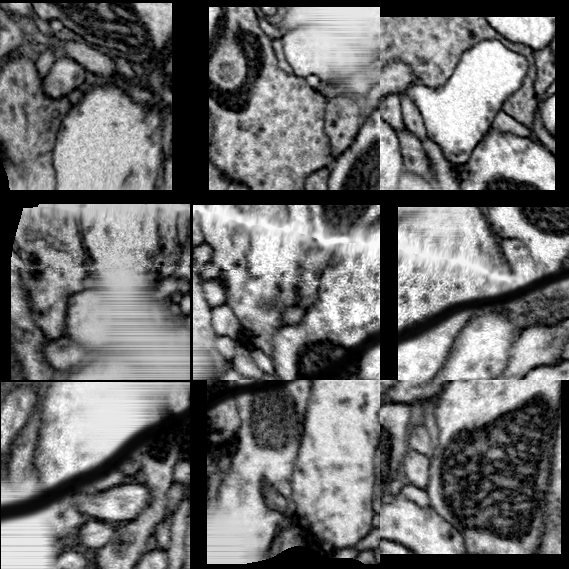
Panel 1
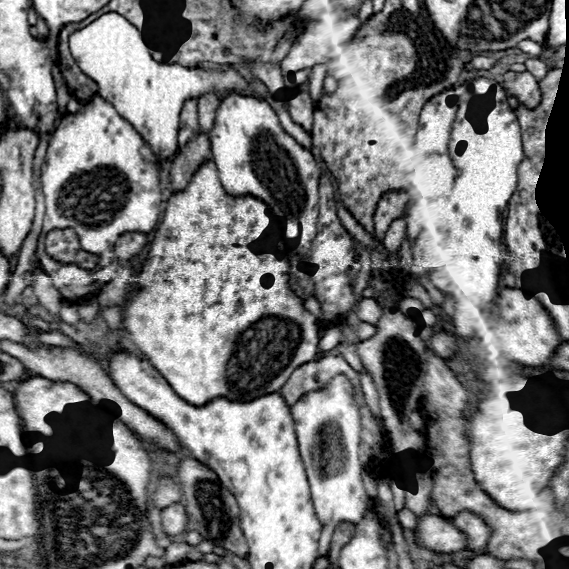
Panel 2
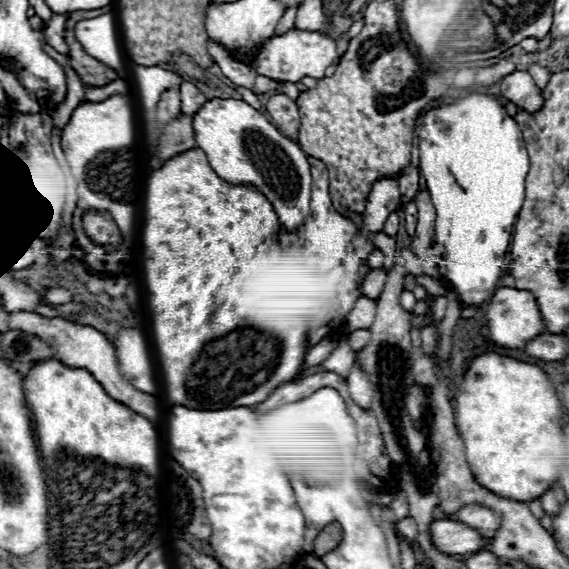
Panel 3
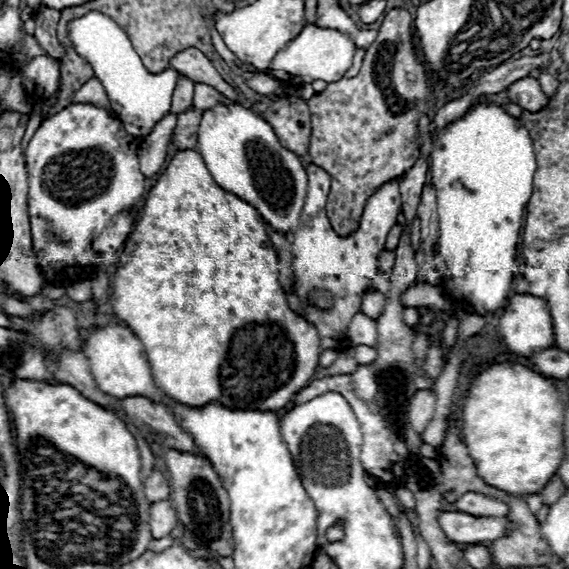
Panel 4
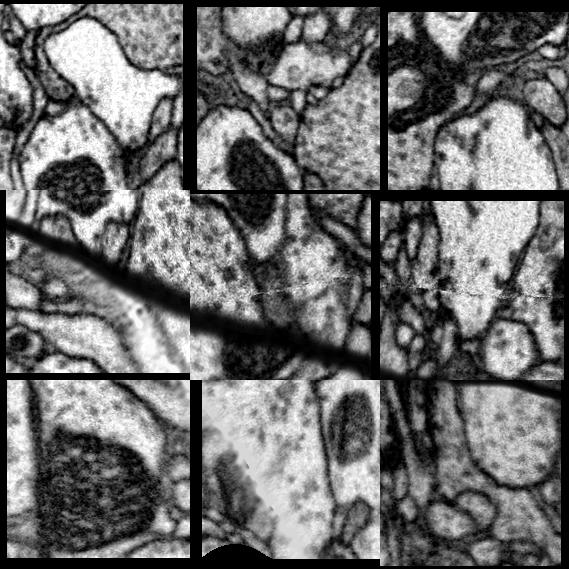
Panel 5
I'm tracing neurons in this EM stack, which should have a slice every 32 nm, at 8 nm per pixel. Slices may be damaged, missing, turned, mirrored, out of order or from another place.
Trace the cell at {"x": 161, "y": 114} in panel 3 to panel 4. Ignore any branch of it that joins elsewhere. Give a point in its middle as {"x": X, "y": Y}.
{"x": 182, "y": 100}

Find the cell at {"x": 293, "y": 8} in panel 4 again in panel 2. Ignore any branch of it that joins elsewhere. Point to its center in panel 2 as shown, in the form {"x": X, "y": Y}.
{"x": 261, "y": 6}

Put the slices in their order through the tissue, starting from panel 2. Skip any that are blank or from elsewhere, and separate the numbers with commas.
2, 5, 3, 1, 4

